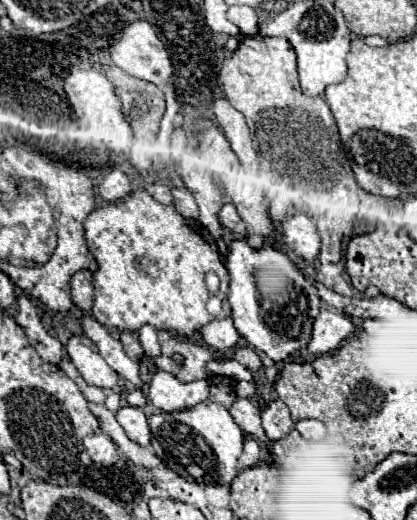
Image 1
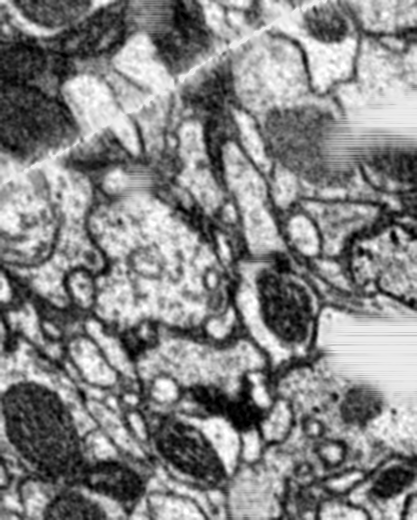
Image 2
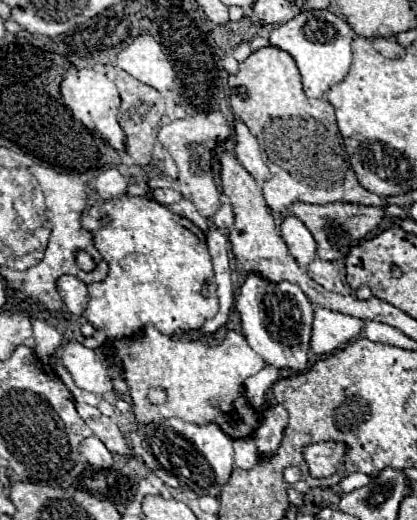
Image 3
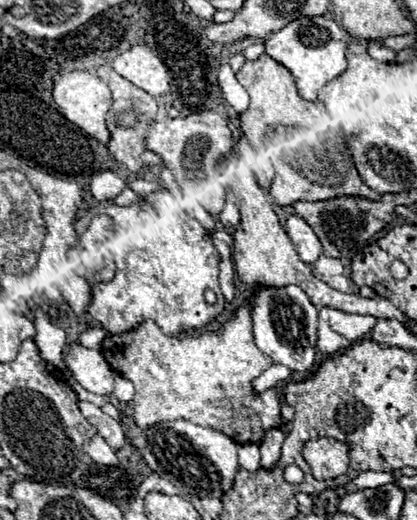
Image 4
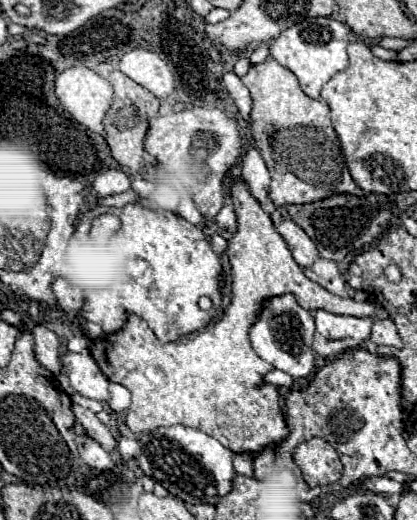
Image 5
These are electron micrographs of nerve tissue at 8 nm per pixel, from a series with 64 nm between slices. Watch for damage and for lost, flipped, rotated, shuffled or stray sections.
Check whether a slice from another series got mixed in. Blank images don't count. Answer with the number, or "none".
none

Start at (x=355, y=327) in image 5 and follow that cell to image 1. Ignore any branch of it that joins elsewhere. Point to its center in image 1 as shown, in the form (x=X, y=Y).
(x=332, y=327)

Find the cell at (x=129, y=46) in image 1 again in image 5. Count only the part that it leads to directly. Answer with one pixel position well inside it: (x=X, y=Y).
(x=143, y=65)

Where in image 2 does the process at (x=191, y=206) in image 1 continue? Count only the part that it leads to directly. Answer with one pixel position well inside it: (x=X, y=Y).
(x=187, y=203)

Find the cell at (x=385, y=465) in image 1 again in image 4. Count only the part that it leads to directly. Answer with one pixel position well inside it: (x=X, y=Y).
(x=380, y=510)

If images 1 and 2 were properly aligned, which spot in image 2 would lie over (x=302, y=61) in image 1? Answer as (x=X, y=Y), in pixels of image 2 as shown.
(x=313, y=59)

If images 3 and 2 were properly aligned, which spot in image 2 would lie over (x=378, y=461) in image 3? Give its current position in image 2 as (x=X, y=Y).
(x=384, y=458)

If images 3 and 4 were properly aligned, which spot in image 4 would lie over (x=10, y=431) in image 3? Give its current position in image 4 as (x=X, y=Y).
(x=15, y=429)

